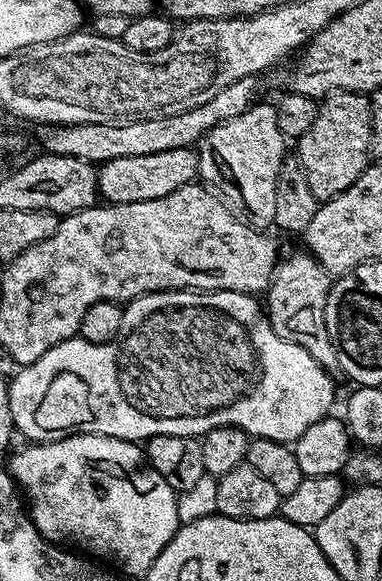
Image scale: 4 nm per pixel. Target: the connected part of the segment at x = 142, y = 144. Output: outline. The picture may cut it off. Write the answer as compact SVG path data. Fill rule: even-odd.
M248 75L227 85L227 89L215 93L211 101L167 117L130 123L43 123L32 128L33 135L42 152L75 157L94 165L115 161L115 157L143 157L146 153L164 153L166 149L193 147L200 144L201 138L211 129L215 129L215 125L231 121L231 117L239 117L239 113L258 102L261 81L256 75Z

